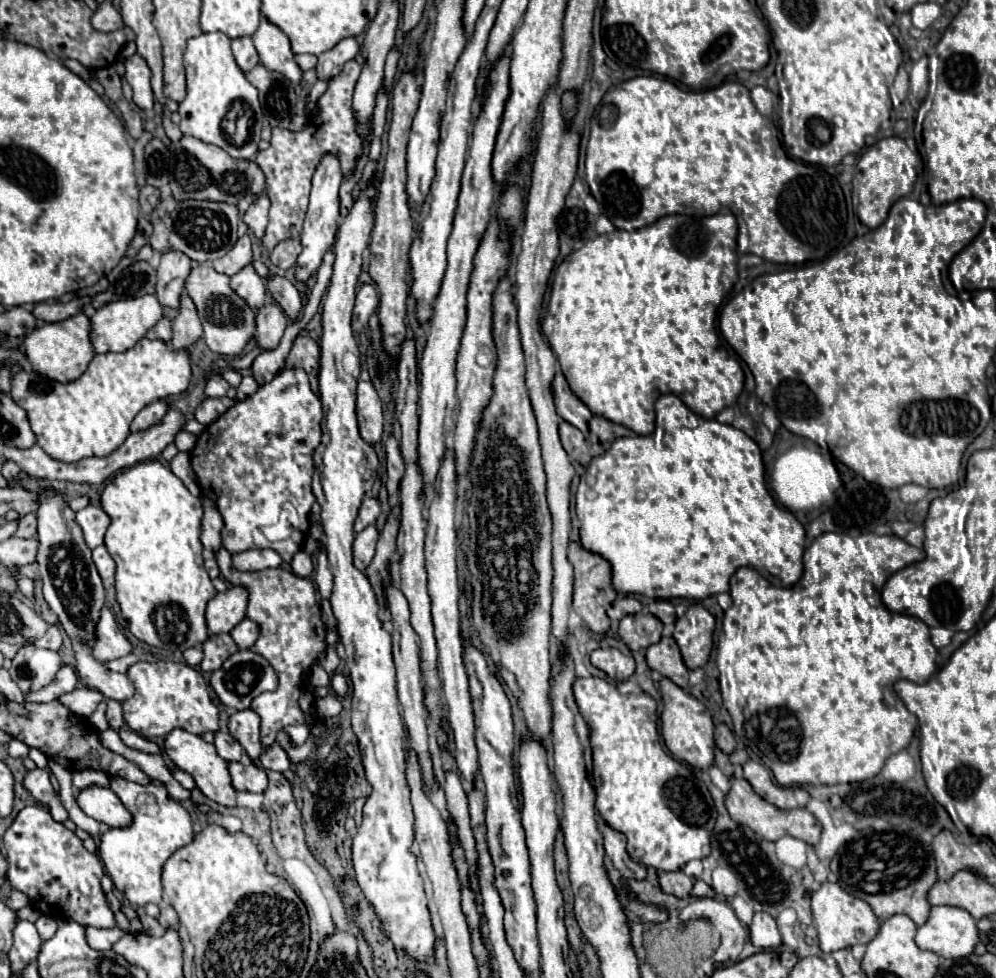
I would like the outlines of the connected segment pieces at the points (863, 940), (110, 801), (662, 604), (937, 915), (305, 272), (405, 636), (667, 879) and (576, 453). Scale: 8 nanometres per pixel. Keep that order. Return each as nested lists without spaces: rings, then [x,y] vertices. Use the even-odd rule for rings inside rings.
[[[825,882],[817,892],[811,894],[811,910],[813,924],[819,932],[819,944],[823,952],[835,952],[843,948],[851,948],[855,944],[869,944],[879,932],[879,918],[873,914],[869,904],[849,896],[839,884]]]
[[[91,786],[77,796],[79,808],[109,828],[127,828],[133,822],[131,812],[123,806],[119,796],[111,788]]]
[[[657,600],[657,602],[651,602],[649,606],[649,612],[653,614],[653,616],[657,616],[663,624],[673,624],[675,622],[675,608],[673,608],[673,604],[671,602],[667,602],[667,600]]]
[[[933,906],[931,908],[931,914],[929,914],[929,920],[923,926],[917,928],[915,942],[917,942],[917,946],[921,950],[937,952],[937,956],[941,956],[941,958],[969,956],[969,954],[973,954],[975,944],[979,942],[977,922],[963,908],[955,908],[955,906]]]
[[[325,154],[321,158],[321,164],[317,166],[313,174],[313,186],[311,186],[311,198],[309,198],[309,208],[301,232],[301,246],[303,252],[297,258],[297,280],[305,282],[313,272],[317,272],[323,254],[333,246],[335,234],[337,234],[337,218],[339,218],[339,186],[343,182],[341,166],[337,154]]]
[[[391,584],[387,590],[389,610],[393,614],[393,660],[397,668],[397,696],[403,710],[403,720],[407,728],[409,748],[417,752],[417,760],[421,764],[421,778],[425,784],[425,790],[429,792],[433,786],[433,768],[431,768],[431,756],[429,756],[429,740],[427,740],[427,714],[423,706],[423,684],[421,684],[421,666],[419,666],[419,648],[417,648],[417,634],[413,632],[409,624],[409,604],[403,596],[403,592]]]
[[[659,872],[659,884],[663,892],[673,894],[677,898],[689,898],[693,890],[693,878],[679,872]]]
[[[565,420],[561,422],[559,428],[561,428],[561,432],[563,432],[563,446],[565,446],[567,454],[569,454],[573,460],[577,460],[577,462],[581,462],[583,466],[587,466],[589,460],[591,460],[591,456],[589,456],[589,448],[587,448],[587,444],[585,444],[583,434],[581,434],[579,430],[575,430],[571,424],[567,424]]]

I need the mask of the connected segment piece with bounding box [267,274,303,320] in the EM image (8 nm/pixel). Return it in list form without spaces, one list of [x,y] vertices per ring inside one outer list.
[[[271,274],[271,278],[267,280],[267,290],[277,300],[277,304],[283,308],[287,318],[297,320],[299,310],[303,308],[303,302],[301,302],[301,296],[299,296],[297,288],[287,278]]]

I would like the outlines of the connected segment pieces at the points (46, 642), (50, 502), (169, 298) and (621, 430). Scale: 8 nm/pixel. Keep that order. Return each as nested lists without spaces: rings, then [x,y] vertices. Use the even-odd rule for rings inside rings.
[[[51,624],[49,630],[45,632],[43,638],[35,640],[33,642],[37,648],[49,648],[49,650],[59,650],[61,646],[61,632],[59,632],[59,626],[57,624]]]
[[[57,492],[41,494],[41,506],[37,510],[37,520],[39,520],[37,564],[39,564],[39,574],[43,578],[43,594],[45,594],[47,604],[55,612],[61,628],[71,638],[75,660],[77,660],[75,670],[87,688],[99,690],[105,698],[123,702],[131,698],[135,692],[127,674],[111,672],[105,664],[93,660],[91,656],[93,644],[97,640],[95,626],[97,626],[101,608],[105,606],[105,590],[103,590],[101,576],[91,560],[91,550],[83,542],[81,528],[75,522],[75,512],[65,504],[61,494]]]
[[[175,250],[161,254],[161,264],[157,268],[157,300],[177,310],[179,298],[185,292],[185,280],[191,272],[191,260]]]
[[[593,416],[589,420],[589,430],[591,434],[595,434],[601,442],[613,442],[615,438],[619,436],[631,436],[633,432],[621,424],[615,424],[615,422],[609,422],[607,418],[601,418],[601,416]]]

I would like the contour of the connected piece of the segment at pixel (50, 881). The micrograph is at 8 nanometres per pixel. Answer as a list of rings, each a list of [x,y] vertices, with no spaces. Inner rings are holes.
[[[25,806],[7,828],[3,842],[9,860],[7,878],[11,888],[27,894],[37,910],[55,918],[61,914],[63,918],[71,918],[83,926],[115,926],[115,916],[107,904],[105,892],[101,890],[103,862],[99,856],[85,850],[75,832],[55,822],[45,806]]]

